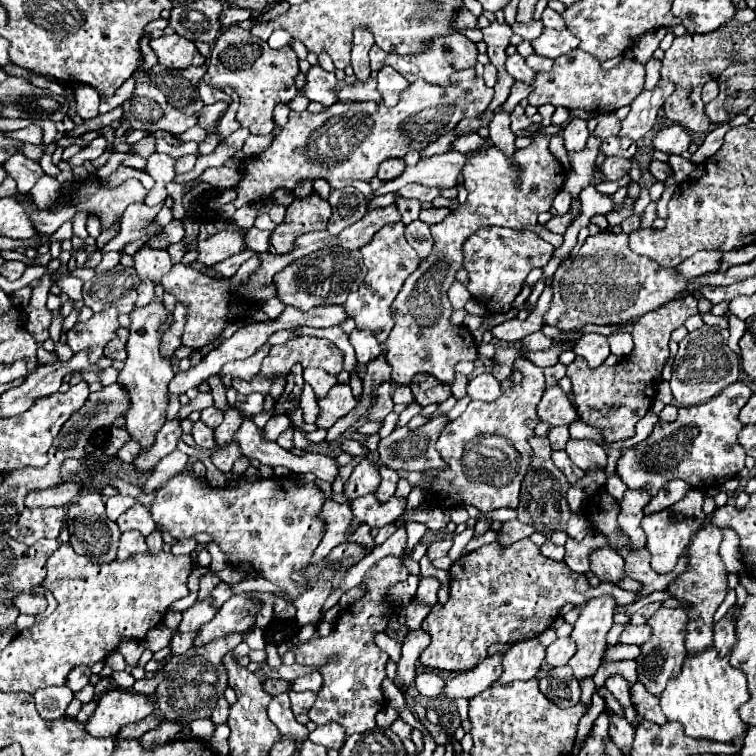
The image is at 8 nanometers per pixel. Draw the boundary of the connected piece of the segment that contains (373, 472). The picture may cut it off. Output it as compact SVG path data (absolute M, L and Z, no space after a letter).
M366 457L364 461L360 461L360 463L354 467L350 479L346 481L344 491L346 491L346 497L356 499L356 497L360 497L360 495L374 493L374 491L378 489L378 485L380 485L380 473L378 473L376 465Z

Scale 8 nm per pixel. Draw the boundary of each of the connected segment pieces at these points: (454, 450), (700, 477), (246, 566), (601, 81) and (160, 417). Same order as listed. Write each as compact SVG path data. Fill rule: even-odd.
M526 357L516 359L514 369L522 371L522 383L516 387L510 387L508 381L502 381L502 395L500 399L492 403L482 403L482 401L470 401L468 409L456 419L450 421L436 443L438 453L442 459L448 463L446 471L428 471L430 475L436 475L434 481L434 491L438 493L438 505L442 507L454 507L462 503L474 505L478 511L488 511L490 507L510 507L516 509L518 505L518 493L520 493L520 483L528 473L528 465L532 461L532 449L528 445L528 439L534 435L536 425L540 423L540 417L536 415L536 405L544 393L544 373L540 367L536 367L532 361Z
M736 381L704 405L680 407L676 421L658 421L650 437L630 449L622 449L616 461L618 477L628 489L644 489L650 495L656 495L670 479L678 479L678 475L690 475L690 487L694 489L724 485L744 469L746 451L738 443L738 433L742 429L738 413L750 395L750 387Z
M178 473L156 493L150 513L158 531L166 529L176 539L208 533L220 545L232 567L250 575L262 575L294 601L314 587L326 567L334 571L332 591L340 587L340 579L348 573L338 561L322 559L320 563L312 563L314 549L326 533L326 521L318 517L322 505L324 491L314 481L296 483L289 477L270 477L250 483L240 477L224 487L212 487L208 483L202 485L190 473ZM294 571L302 571L308 581L296 583L292 579Z
M576 48L554 61L552 71L538 73L532 85L532 93L528 97L530 105L562 105L568 109L582 109L588 113L610 113L620 109L622 105L630 105L644 85L644 65L630 59L626 65L616 65L614 69L600 69L596 57Z
M154 299L150 305L146 307L136 307L130 313L132 325L130 325L130 339L126 343L126 351L128 351L128 359L124 363L124 369L118 375L118 381L128 389L130 393L130 401L132 407L126 413L126 429L130 433L130 437L142 447L148 449L154 445L156 433L158 429L162 429L164 421L166 421L166 409L168 409L168 383L174 377L172 365L170 361L164 361L160 357L160 333L158 333L158 325L166 319L166 311L164 305Z

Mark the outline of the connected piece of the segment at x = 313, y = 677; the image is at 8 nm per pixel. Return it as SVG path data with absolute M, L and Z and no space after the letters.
M318 671L308 673L308 675L292 681L292 689L294 691L318 691L320 685L322 685L322 677L320 677Z

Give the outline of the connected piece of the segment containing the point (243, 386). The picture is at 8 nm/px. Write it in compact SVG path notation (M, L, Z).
M294 337L294 339L290 339L288 343L284 343L284 345L274 345L274 347L270 349L268 357L264 357L262 369L258 371L258 375L256 375L252 381L244 381L244 379L234 377L234 379L232 379L232 387L234 387L236 391L240 391L240 393L254 393L254 391L262 393L262 395L264 395L264 411L268 413L270 407L272 407L274 401L276 401L276 399L272 397L272 393L270 393L272 383L274 383L278 377L290 375L290 371L292 371L294 365L302 365L302 367L318 367L318 369L324 369L324 371L328 371L328 373L338 375L338 373L342 371L344 357L342 357L342 353L338 351L338 347L332 345L332 341L328 341L328 339Z

